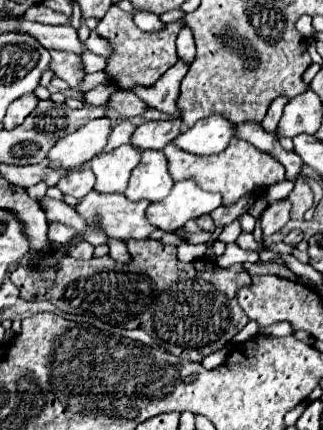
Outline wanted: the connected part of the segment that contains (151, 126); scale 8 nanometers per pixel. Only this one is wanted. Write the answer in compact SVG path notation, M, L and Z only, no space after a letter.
M181 118L143 122L133 132L131 144L139 150L163 150L173 138L181 134L181 124Z

